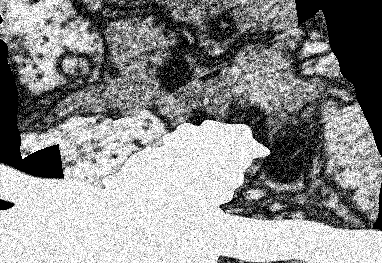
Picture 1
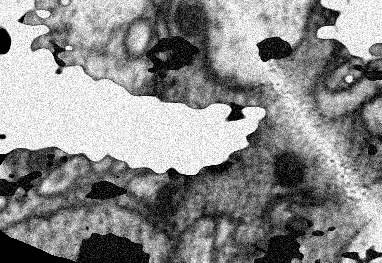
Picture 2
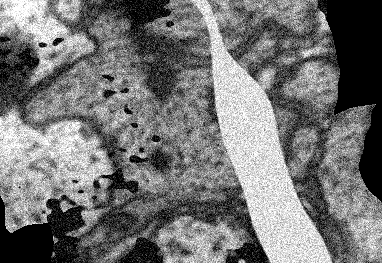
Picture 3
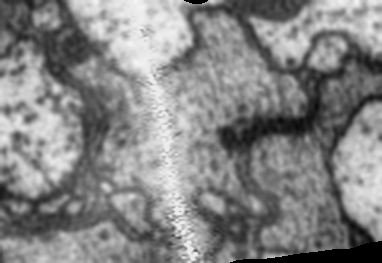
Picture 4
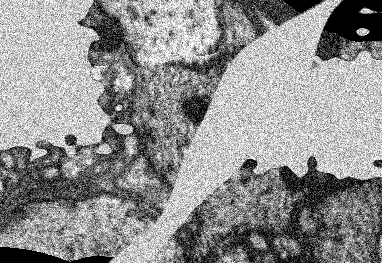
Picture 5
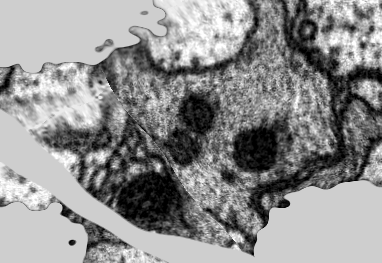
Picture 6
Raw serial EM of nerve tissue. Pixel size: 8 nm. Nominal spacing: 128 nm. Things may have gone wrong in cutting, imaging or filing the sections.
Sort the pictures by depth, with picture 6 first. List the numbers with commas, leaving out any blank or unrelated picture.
6, 1, 2, 5, 3, 4

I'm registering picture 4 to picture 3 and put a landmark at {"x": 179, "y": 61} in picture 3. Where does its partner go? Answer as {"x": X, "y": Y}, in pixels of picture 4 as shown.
{"x": 241, "y": 159}

